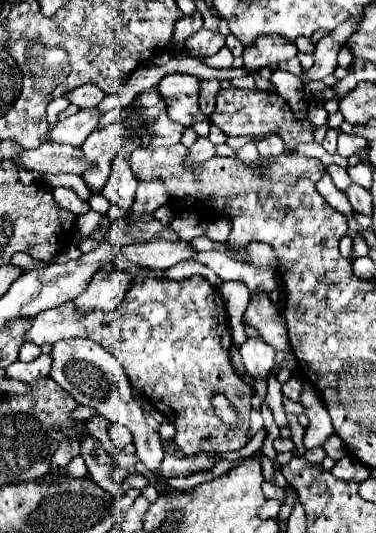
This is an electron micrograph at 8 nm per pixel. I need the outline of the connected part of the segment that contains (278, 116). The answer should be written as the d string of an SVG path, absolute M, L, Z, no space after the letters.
M228 87L218 93L216 99L216 111L210 115L210 121L222 129L222 133L230 137L240 135L252 135L252 137L268 137L278 135L288 151L294 151L300 143L314 141L312 137L312 125L310 123L296 123L292 121L292 109L290 105L276 93L264 93L258 89L238 89Z

